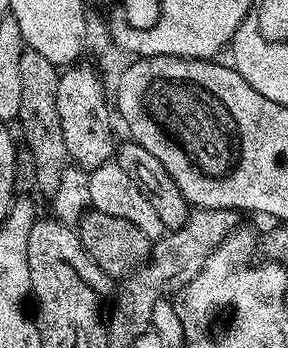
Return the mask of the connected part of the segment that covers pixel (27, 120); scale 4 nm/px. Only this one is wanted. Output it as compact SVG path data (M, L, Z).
M30 49L21 53L21 109L17 126L23 130L23 139L27 142L27 151L31 154L31 167L35 170L35 187L44 197L53 196L60 186L61 175L69 166L65 137L61 133L61 117L57 117L57 81L60 68L51 64L46 57Z

